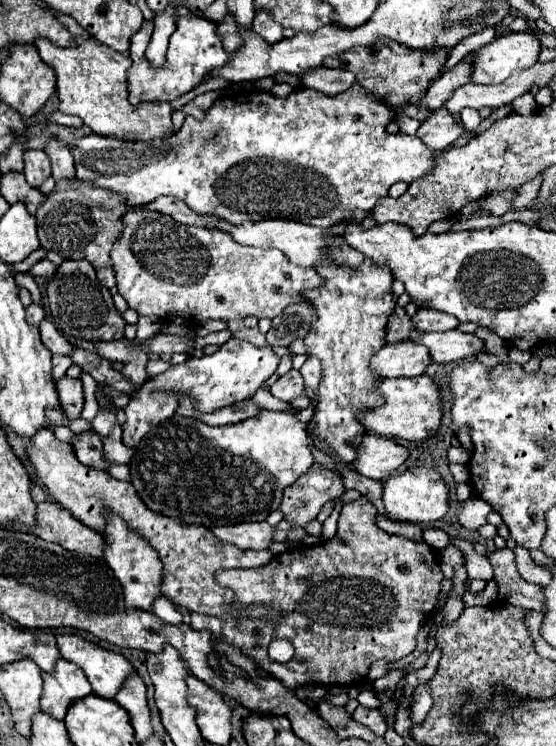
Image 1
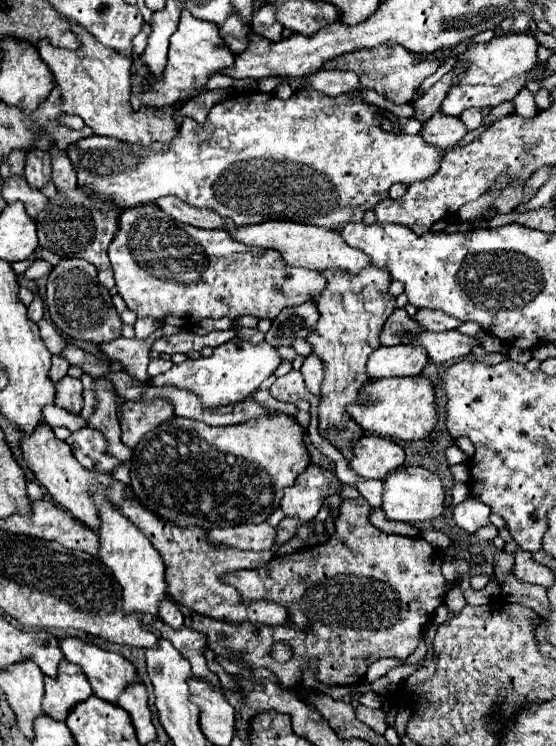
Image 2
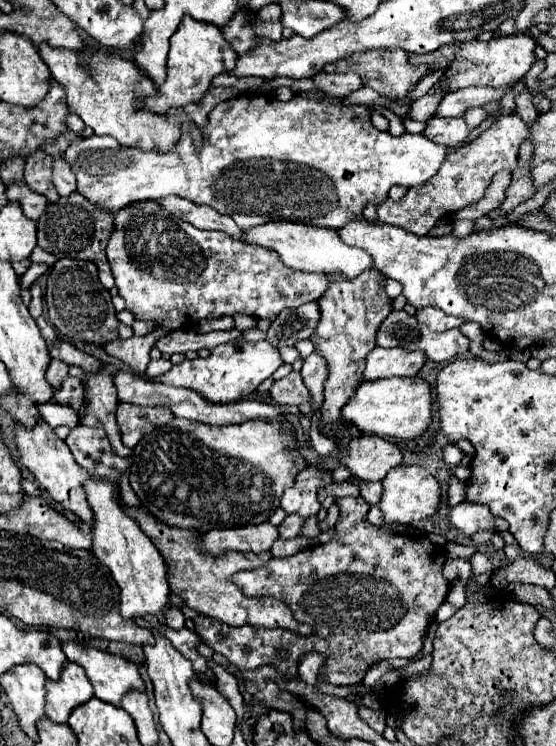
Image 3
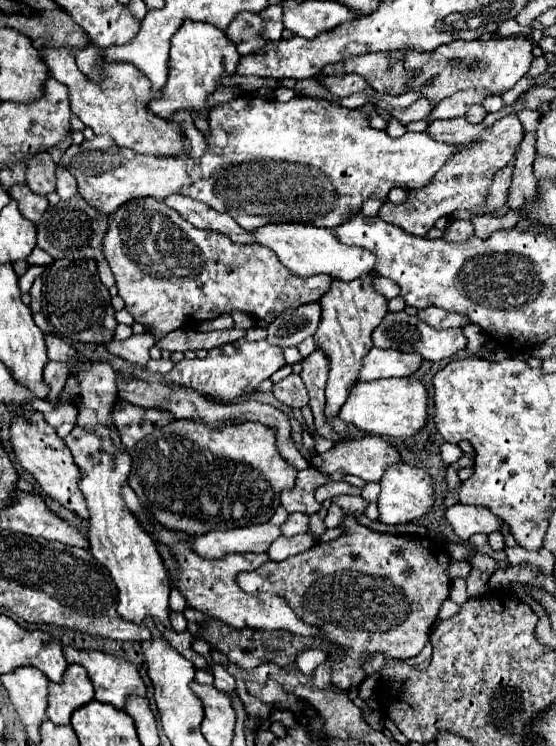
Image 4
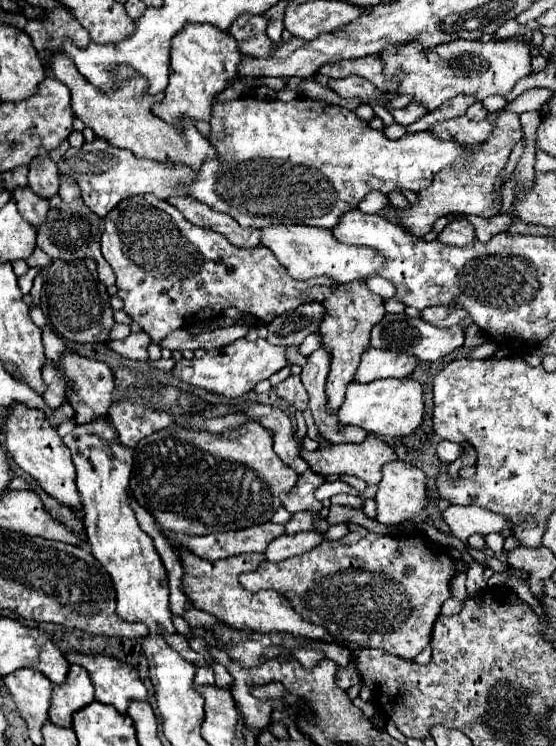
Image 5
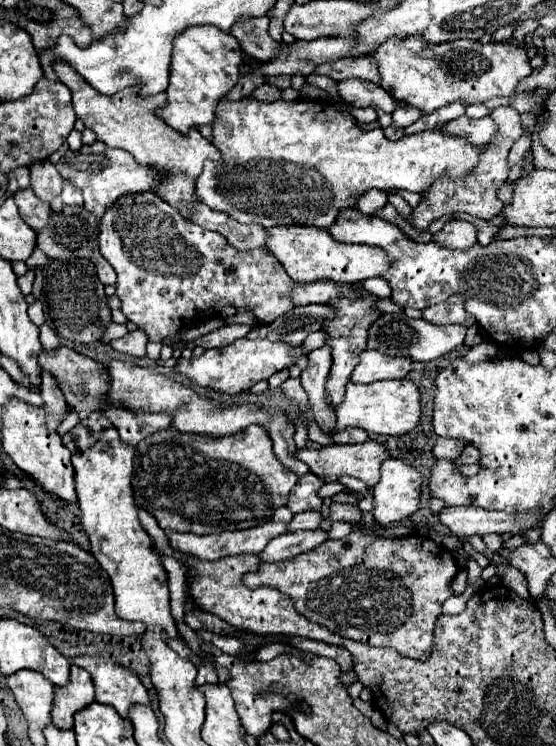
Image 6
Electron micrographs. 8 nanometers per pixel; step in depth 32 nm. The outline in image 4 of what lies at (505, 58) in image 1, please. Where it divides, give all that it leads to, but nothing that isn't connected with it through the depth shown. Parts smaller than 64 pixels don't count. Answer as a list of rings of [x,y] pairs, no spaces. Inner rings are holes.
[[[510,36],[510,38],[492,38],[488,42],[454,40],[428,54],[408,50],[404,56],[404,66],[412,72],[418,72],[418,76],[408,82],[408,90],[422,90],[422,96],[434,100],[434,104],[466,88],[486,88],[490,92],[506,92],[530,70],[530,64],[534,60],[532,48],[534,42],[530,38]],[[430,78],[432,84],[424,86],[426,80]]]

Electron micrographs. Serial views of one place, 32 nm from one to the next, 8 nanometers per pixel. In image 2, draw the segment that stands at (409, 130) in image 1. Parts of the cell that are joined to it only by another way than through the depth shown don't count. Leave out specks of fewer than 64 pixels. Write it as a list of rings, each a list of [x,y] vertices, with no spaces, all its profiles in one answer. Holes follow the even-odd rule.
[[[398,118],[398,124],[400,124],[400,130],[406,134],[418,134],[422,128],[422,122],[416,118]]]

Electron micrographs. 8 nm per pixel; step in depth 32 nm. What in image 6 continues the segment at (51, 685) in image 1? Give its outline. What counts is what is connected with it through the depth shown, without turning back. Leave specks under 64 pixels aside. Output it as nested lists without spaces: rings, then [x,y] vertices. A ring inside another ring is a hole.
[[[72,664],[68,684],[60,688],[56,686],[54,690],[52,724],[62,730],[70,730],[74,714],[92,702],[94,702],[94,684],[90,674],[84,668]]]

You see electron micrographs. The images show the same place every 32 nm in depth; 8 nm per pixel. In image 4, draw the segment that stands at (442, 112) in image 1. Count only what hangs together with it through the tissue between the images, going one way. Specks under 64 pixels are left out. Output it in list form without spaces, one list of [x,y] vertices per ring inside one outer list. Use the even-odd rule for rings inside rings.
[[[450,118],[450,120],[436,120],[430,122],[428,132],[434,140],[454,146],[466,146],[480,138],[480,132],[486,130],[484,124],[470,124],[466,118]]]

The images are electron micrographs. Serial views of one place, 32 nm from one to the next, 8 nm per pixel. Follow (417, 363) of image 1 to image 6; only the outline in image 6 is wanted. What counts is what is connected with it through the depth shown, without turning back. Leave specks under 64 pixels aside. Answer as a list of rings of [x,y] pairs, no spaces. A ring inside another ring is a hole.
[[[364,350],[360,354],[360,364],[352,374],[352,382],[370,384],[386,378],[404,378],[412,370],[412,358],[388,356],[378,350]]]

